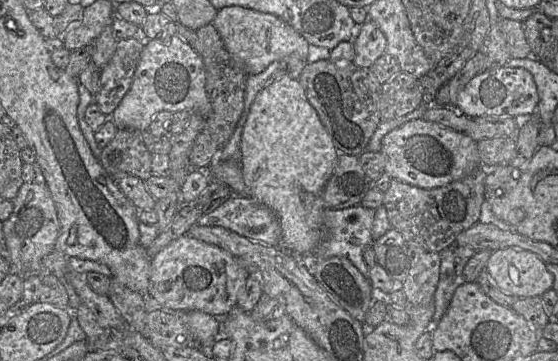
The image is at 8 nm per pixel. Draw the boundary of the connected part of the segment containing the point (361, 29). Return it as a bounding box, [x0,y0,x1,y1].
[353,20,386,68]

